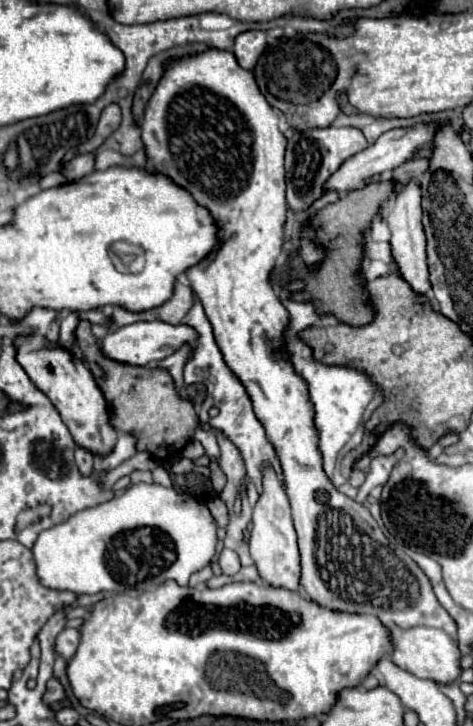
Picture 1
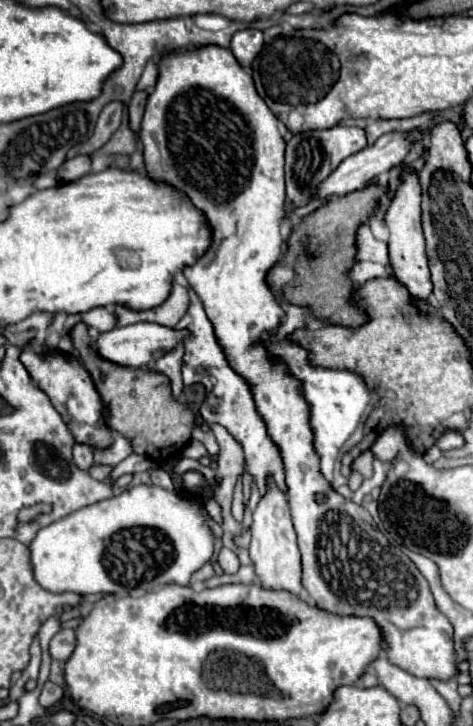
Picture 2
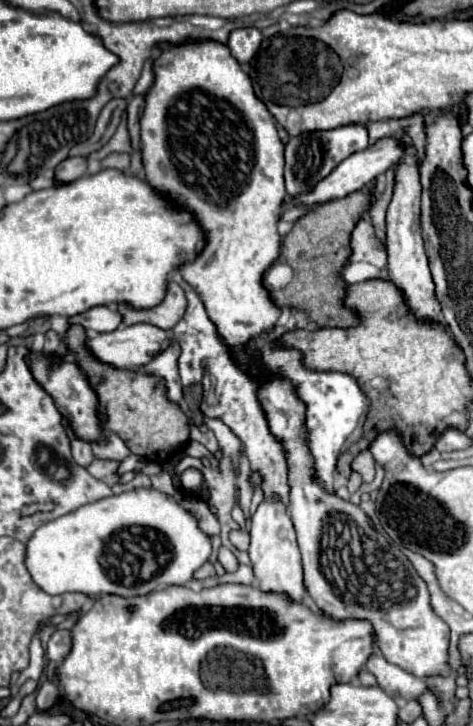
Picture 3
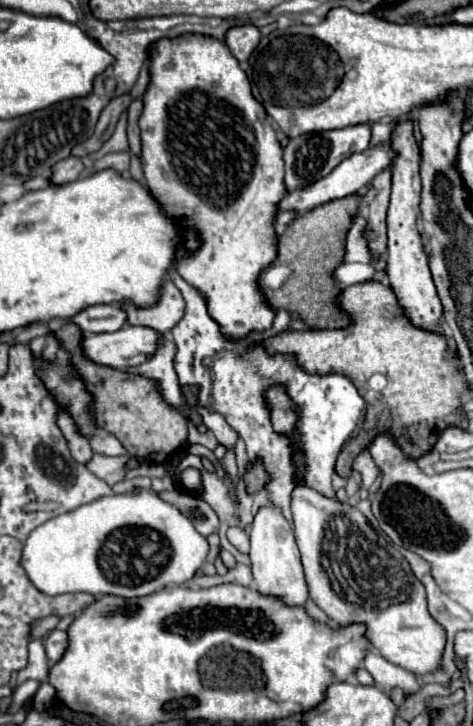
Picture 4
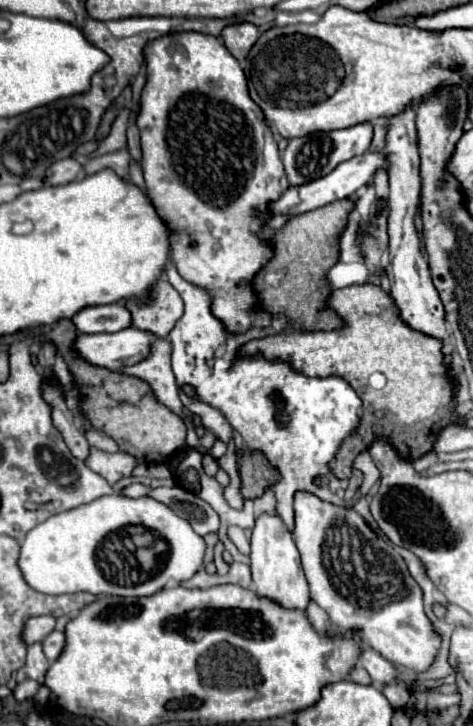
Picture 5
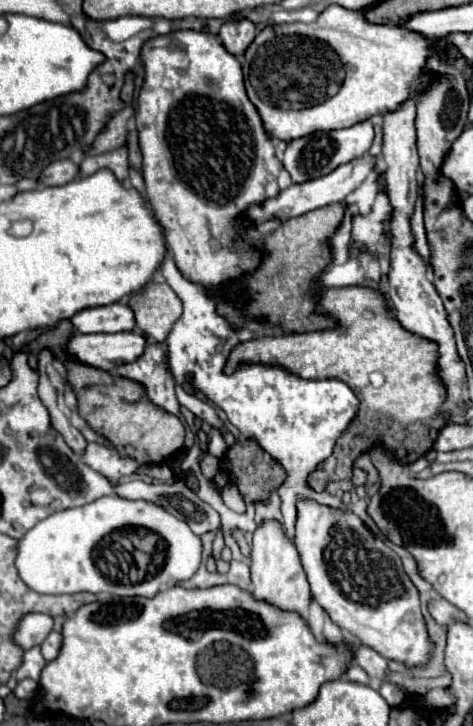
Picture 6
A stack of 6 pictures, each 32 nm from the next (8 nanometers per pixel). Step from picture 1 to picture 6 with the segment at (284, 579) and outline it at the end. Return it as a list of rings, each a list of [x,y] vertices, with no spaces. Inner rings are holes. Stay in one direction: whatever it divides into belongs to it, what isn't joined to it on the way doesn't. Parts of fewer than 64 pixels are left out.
[[[262,520],[252,538],[252,594],[258,600],[266,600],[276,608],[292,610],[308,618],[308,606],[312,600],[310,586],[300,564],[300,556],[292,540],[284,534],[284,528],[276,520]]]

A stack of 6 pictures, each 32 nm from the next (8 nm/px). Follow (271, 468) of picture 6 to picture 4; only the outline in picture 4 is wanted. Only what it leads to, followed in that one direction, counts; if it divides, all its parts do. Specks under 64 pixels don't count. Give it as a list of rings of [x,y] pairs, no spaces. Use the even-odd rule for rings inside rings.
[[[260,464],[250,466],[250,470],[246,472],[246,484],[248,484],[248,492],[262,490],[266,482],[268,482],[268,474],[264,472],[264,468],[262,468]]]

